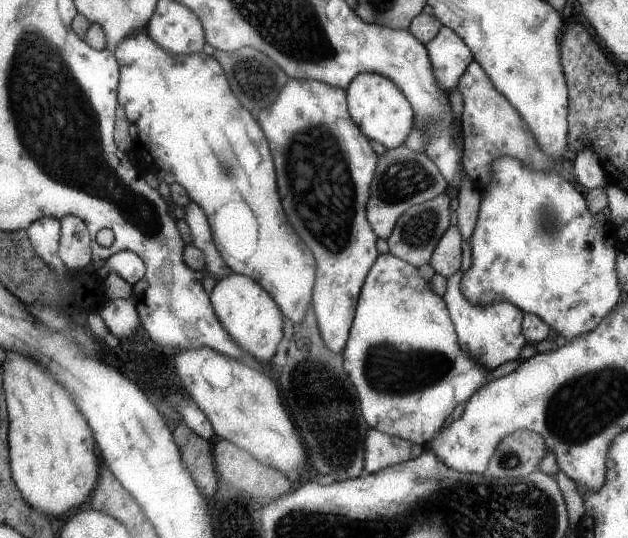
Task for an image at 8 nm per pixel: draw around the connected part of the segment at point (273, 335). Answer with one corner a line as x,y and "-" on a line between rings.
232,272
229,276
217,279
211,299
225,330
240,343
241,350
259,360
271,360
283,338
284,311
261,283
254,278

